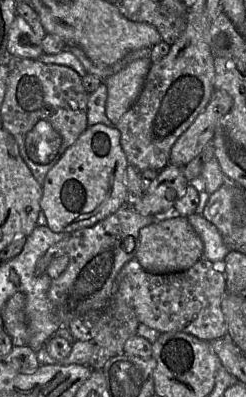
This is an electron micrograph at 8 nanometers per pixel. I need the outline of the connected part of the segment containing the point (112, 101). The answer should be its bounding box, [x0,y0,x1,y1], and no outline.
[105,58,150,125]

